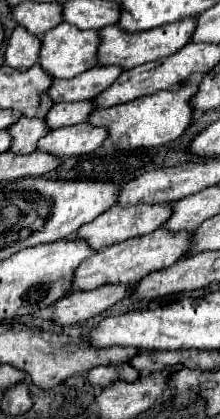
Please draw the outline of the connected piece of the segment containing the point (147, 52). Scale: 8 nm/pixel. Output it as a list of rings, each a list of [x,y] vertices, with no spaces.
[[[180,21],[178,25],[164,25],[162,29],[150,29],[150,33],[122,33],[116,25],[102,27],[100,33],[100,45],[96,51],[96,63],[98,65],[118,65],[122,69],[132,69],[136,65],[168,57],[182,49],[190,41],[190,33],[194,31],[194,21]]]

